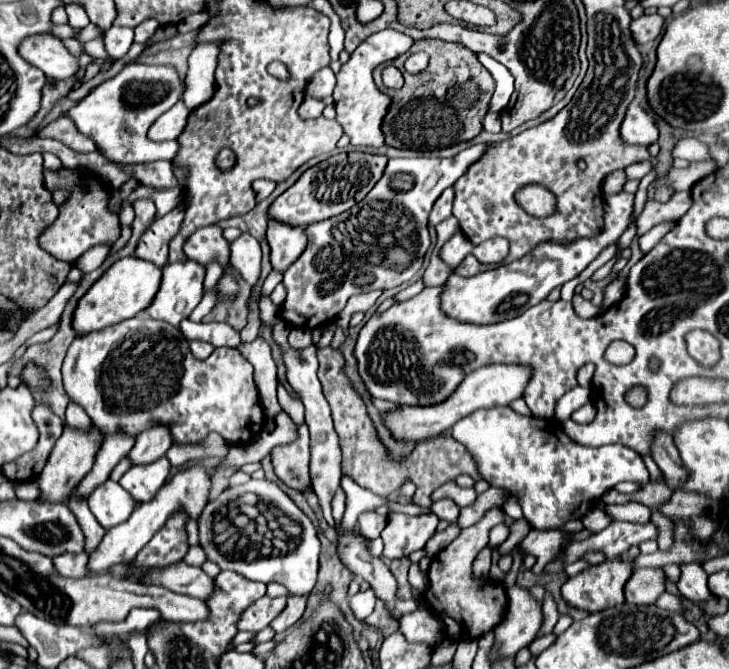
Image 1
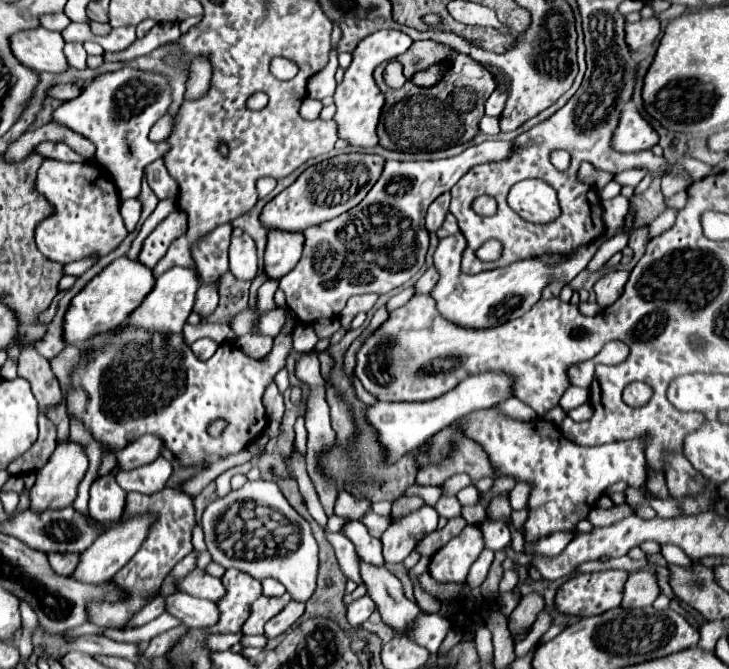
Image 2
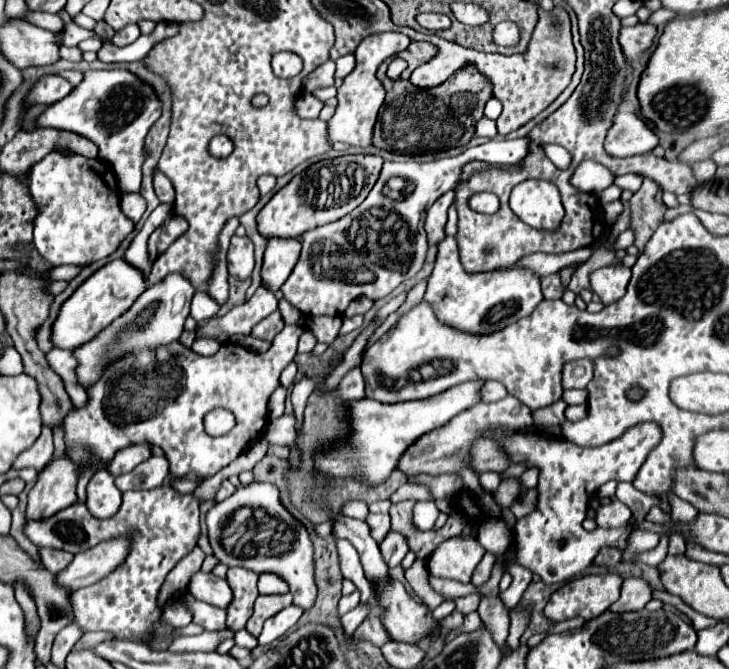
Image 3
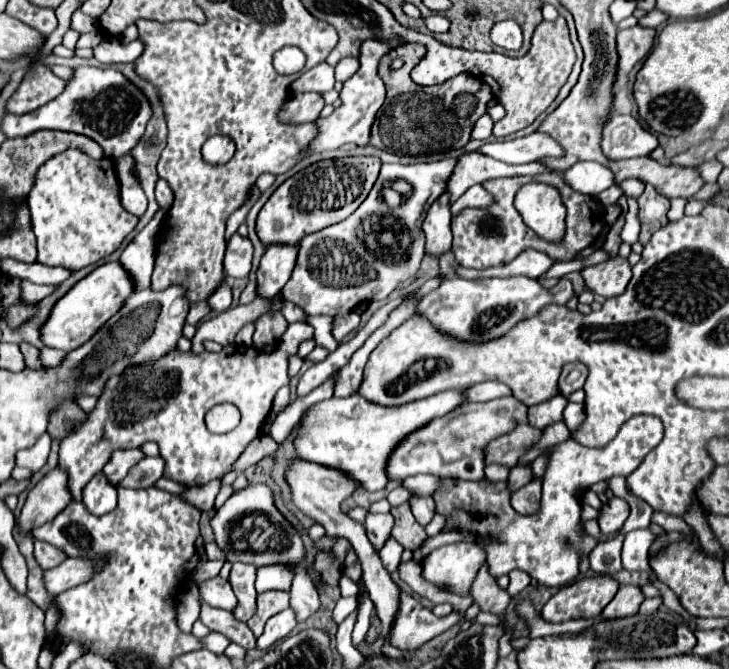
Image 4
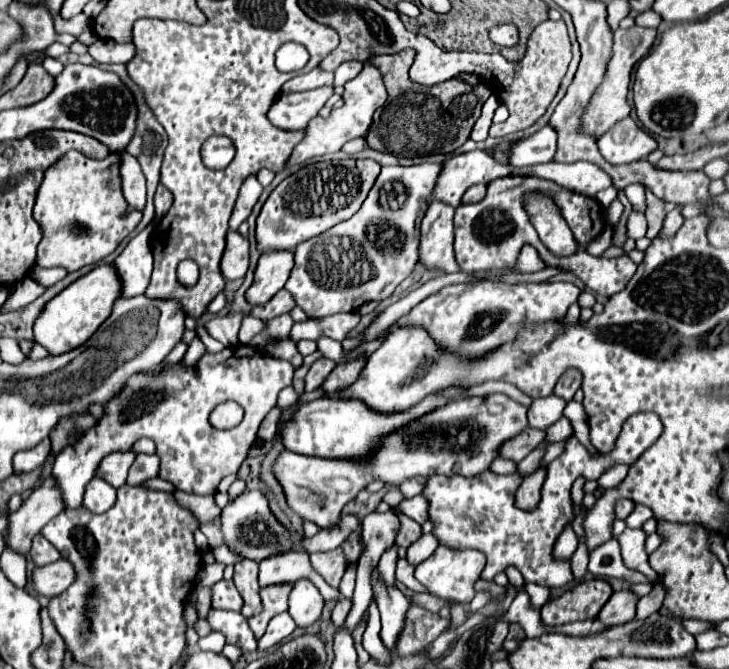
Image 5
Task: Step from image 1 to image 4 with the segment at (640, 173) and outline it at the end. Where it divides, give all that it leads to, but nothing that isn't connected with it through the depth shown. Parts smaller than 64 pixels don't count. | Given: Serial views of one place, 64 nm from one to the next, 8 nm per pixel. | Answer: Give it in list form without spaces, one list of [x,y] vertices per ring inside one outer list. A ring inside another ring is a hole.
[[[626,180],[624,184],[620,184],[620,188],[622,188],[622,192],[626,196],[640,198],[640,194],[644,192],[644,182],[640,182],[640,180]]]

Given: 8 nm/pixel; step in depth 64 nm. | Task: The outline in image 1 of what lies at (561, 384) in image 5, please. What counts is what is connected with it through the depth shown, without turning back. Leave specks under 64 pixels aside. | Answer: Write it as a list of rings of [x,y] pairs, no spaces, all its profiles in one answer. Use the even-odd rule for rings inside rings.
[[[584,364],[578,374],[576,374],[576,380],[580,386],[590,386],[590,380],[592,380],[592,374],[594,374],[594,364]]]

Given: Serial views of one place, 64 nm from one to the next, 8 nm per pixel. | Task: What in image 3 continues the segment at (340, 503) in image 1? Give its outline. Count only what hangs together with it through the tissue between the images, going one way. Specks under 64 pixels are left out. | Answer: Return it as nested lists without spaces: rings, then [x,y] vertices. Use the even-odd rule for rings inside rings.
[[[352,500],[352,502],[346,502],[346,506],[342,508],[342,515],[359,520],[365,520],[368,513],[369,507],[366,506],[366,502],[362,502],[362,500]]]

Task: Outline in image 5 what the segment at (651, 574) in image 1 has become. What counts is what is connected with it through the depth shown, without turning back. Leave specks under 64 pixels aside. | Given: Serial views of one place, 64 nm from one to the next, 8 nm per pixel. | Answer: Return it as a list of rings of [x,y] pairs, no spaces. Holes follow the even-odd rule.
[[[622,590],[622,592],[614,592],[610,596],[610,600],[604,604],[604,608],[598,614],[598,620],[606,626],[620,626],[626,622],[632,622],[636,616],[636,600],[638,596],[632,594],[630,590]]]

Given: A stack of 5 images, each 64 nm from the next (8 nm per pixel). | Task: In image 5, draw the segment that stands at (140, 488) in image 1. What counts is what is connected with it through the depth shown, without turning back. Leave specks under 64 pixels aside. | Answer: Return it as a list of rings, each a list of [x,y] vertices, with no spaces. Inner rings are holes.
[[[138,452],[134,464],[130,466],[128,484],[130,484],[130,486],[138,486],[140,482],[144,482],[144,480],[148,480],[148,478],[154,478],[154,476],[158,474],[158,464],[160,464],[158,456]]]

